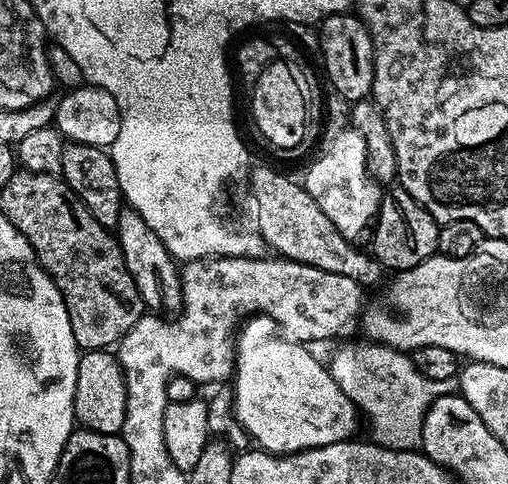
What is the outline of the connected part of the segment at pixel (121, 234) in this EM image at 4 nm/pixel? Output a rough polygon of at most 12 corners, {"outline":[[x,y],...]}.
{"outline":[[125,206],[114,229],[149,309],[179,313],[180,273],[162,238]]}

